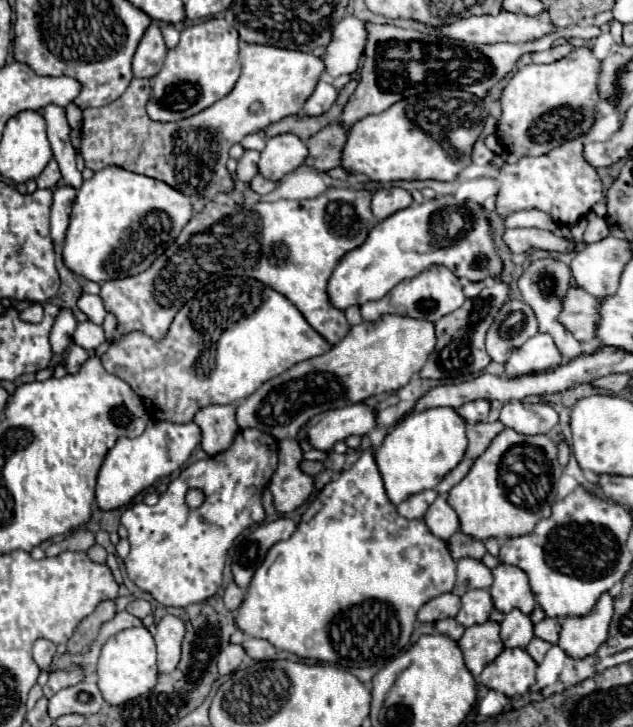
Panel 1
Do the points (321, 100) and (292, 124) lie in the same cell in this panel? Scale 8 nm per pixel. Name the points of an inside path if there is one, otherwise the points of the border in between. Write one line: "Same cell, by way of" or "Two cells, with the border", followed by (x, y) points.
Two cells, with the border (300, 114), (306, 116), (325, 114), (338, 99), (339, 91)

